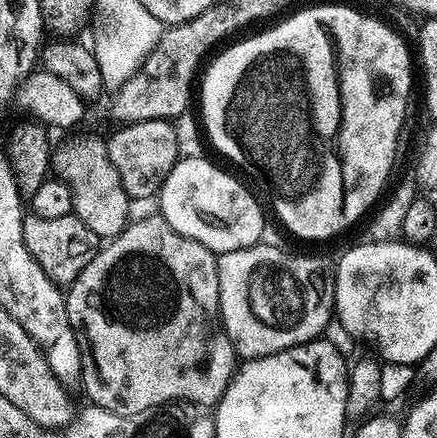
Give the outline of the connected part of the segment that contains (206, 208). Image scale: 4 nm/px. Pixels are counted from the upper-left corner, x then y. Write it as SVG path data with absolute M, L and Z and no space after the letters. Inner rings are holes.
M182 156L161 185L160 216L179 235L203 243L212 253L230 253L236 249L249 249L262 240L265 217L261 205L228 173L212 165L205 157Z

